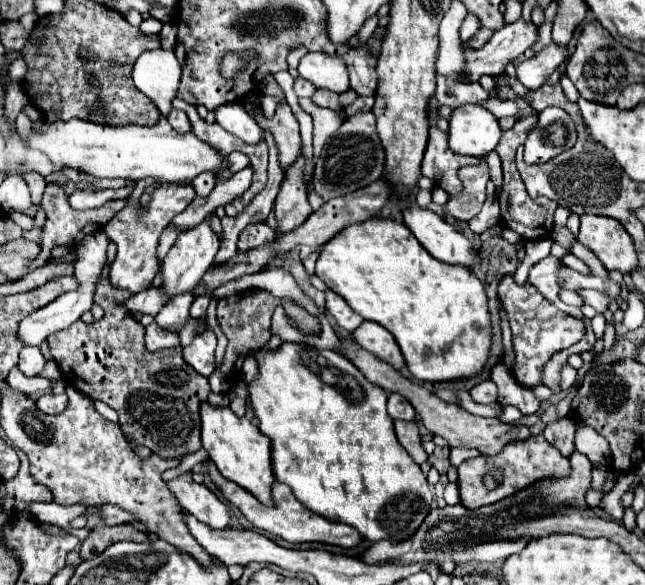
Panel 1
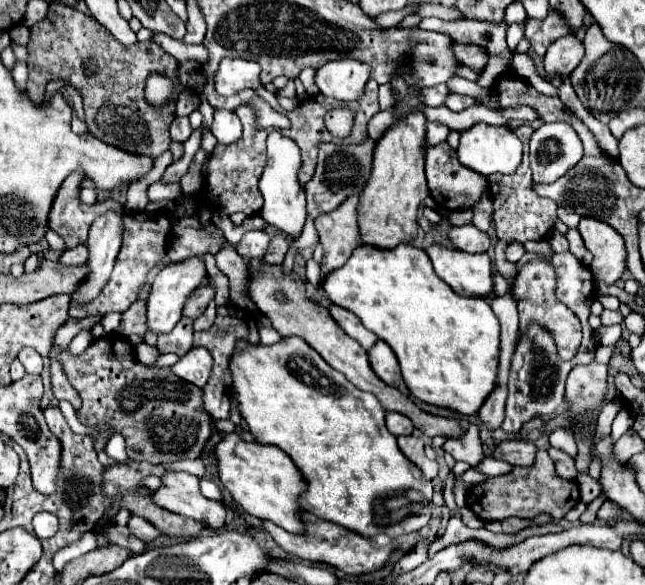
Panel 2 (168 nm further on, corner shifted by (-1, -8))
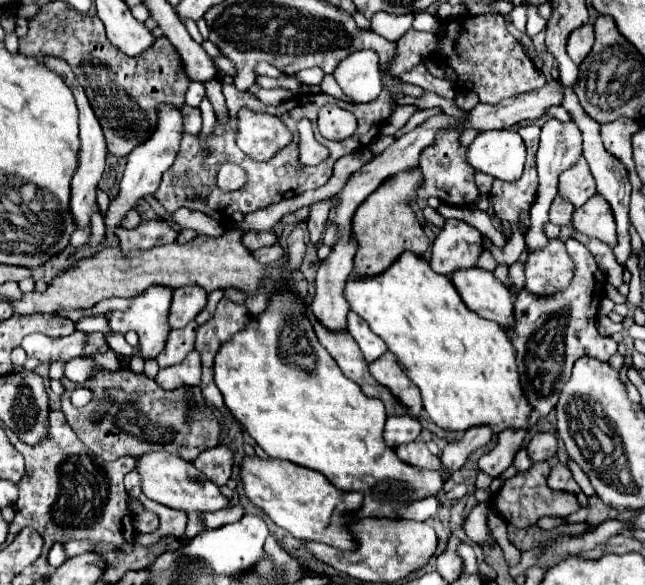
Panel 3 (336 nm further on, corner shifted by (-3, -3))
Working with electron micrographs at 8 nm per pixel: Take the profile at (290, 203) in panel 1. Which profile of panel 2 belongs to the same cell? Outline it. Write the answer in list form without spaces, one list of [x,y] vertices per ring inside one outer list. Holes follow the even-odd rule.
[[[276,233],[276,237],[272,237],[272,241],[270,241],[268,253],[264,255],[264,261],[270,265],[282,265],[288,245],[290,245],[290,239],[284,233]]]

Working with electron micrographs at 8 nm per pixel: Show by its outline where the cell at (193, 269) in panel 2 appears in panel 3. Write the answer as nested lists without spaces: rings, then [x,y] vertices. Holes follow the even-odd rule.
[[[150,286],[142,294],[138,294],[130,308],[126,312],[112,312],[110,314],[110,328],[116,334],[126,334],[128,330],[134,330],[140,338],[140,348],[142,348],[142,358],[156,358],[158,352],[166,344],[166,336],[170,334],[170,324],[168,324],[168,314],[170,314],[170,304],[172,304],[172,294],[174,290],[168,286]]]

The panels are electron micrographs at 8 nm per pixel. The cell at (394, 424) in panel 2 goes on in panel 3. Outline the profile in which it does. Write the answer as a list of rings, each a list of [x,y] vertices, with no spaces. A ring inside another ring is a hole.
[[[388,416],[386,428],[384,428],[384,440],[388,446],[396,448],[398,444],[414,442],[420,430],[422,430],[420,422],[410,416]]]

